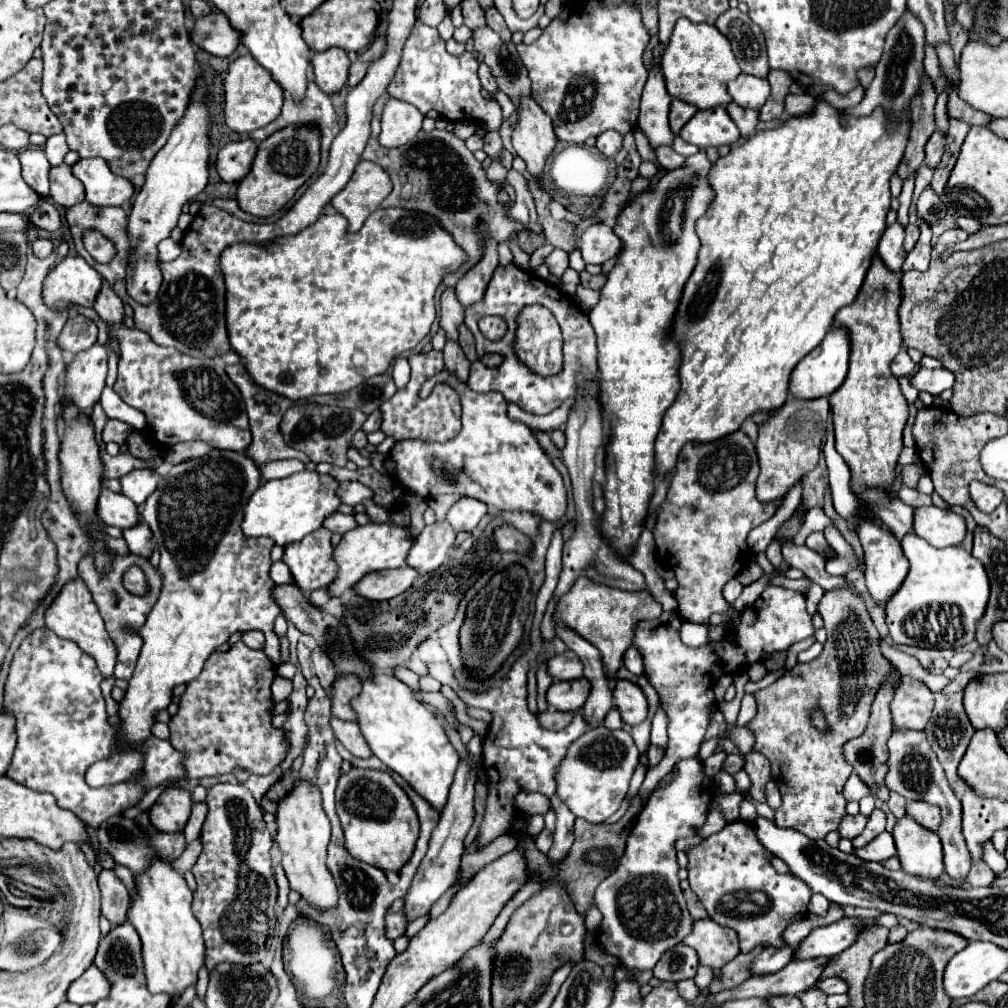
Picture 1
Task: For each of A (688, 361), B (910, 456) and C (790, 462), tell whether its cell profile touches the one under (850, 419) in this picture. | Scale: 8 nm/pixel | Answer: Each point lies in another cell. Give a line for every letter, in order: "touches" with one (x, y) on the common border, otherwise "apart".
A: touches (857, 294)
B: touches (899, 455)
C: touches (829, 407)

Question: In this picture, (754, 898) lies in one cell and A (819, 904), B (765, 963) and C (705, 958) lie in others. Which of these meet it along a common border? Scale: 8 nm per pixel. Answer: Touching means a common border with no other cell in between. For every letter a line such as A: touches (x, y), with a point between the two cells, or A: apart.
A: touches (809, 903)
B: touches (774, 947)
C: touches (727, 927)

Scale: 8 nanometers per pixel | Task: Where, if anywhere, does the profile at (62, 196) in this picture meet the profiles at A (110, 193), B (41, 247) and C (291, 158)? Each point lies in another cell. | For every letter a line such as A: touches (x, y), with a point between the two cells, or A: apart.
A: touches (80, 182)
B: apart
C: apart

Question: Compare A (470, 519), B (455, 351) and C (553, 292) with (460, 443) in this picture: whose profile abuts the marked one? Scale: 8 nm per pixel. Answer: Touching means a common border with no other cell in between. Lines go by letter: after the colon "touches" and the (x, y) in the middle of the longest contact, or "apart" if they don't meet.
A: touches (477, 499)
B: touches (454, 375)
C: touches (487, 392)

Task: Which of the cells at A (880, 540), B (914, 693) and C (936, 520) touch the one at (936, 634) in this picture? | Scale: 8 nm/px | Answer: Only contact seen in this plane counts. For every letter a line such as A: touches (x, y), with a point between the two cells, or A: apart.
A: touches (906, 573)
B: apart
C: touches (931, 544)

